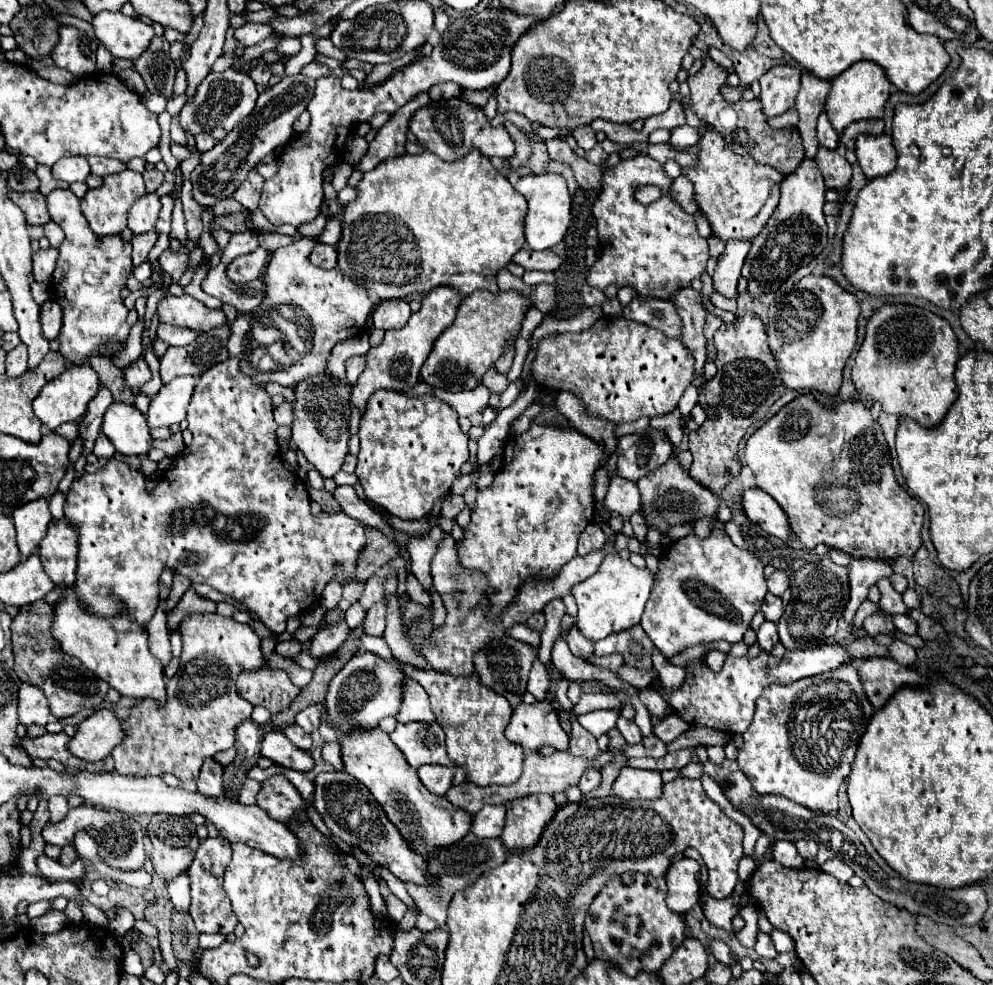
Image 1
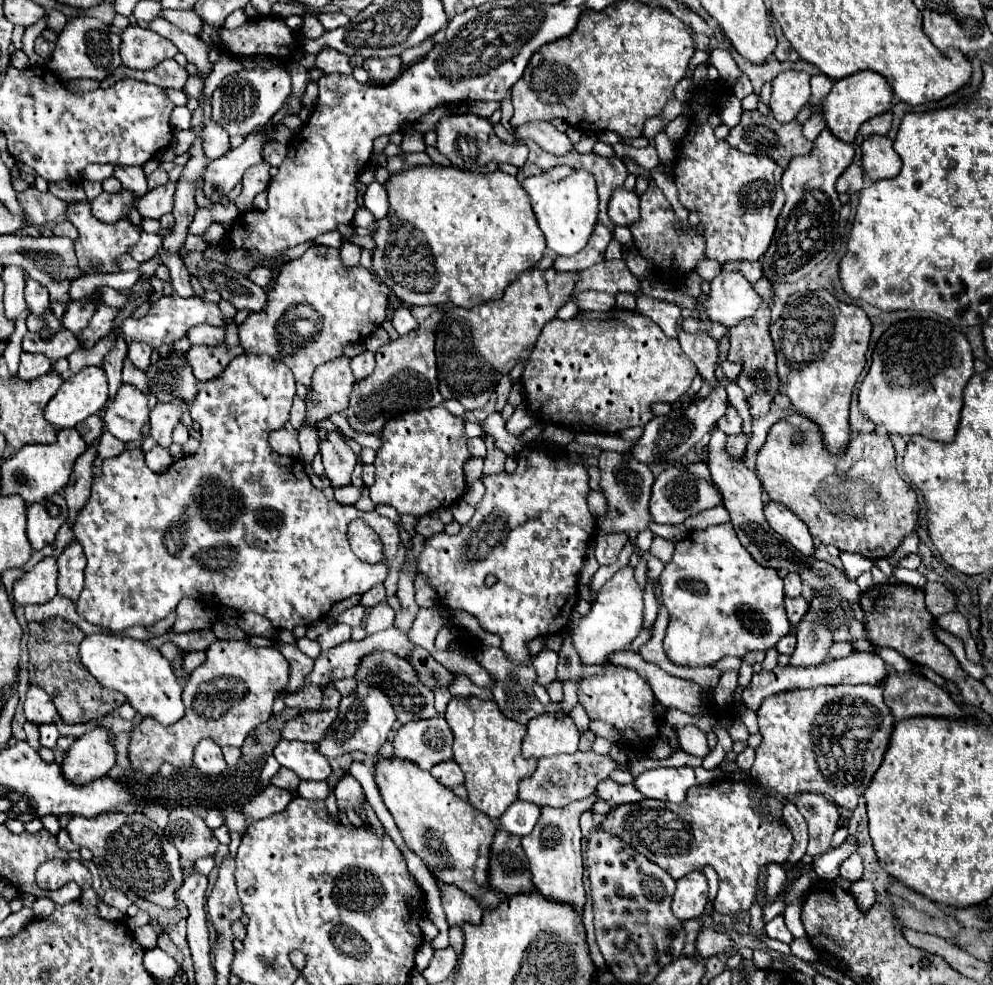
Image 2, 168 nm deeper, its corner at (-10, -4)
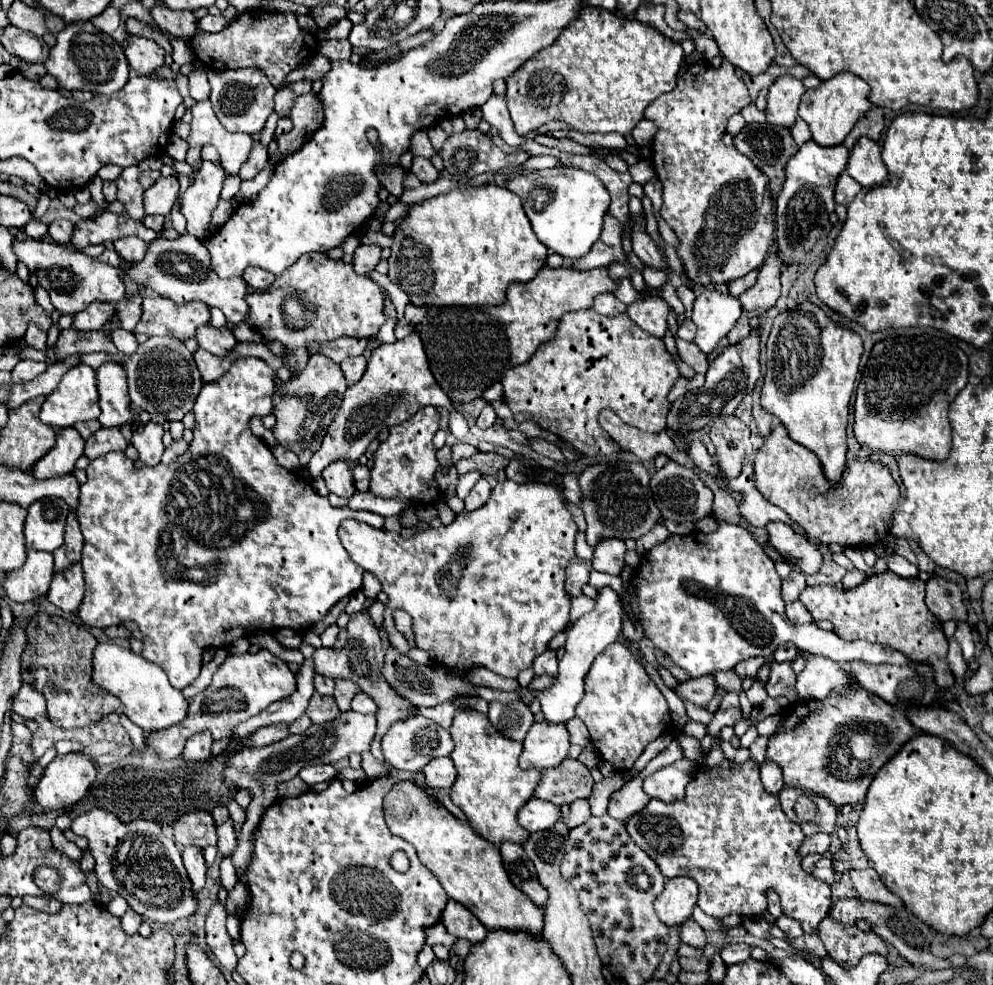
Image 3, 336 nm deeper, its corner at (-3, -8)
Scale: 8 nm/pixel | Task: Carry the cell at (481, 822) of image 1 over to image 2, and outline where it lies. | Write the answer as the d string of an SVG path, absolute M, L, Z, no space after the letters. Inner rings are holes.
M515 801L499 817L497 829L509 831L511 835L517 835L517 837L525 837L527 833L533 831L537 819L539 819L539 807L537 805L527 803L527 801Z

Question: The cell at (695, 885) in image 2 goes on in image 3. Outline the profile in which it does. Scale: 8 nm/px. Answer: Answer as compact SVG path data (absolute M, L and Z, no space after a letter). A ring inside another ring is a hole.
M690 877L668 879L664 891L654 899L656 915L668 927L682 925L692 915L696 897L698 897L698 885L694 879Z

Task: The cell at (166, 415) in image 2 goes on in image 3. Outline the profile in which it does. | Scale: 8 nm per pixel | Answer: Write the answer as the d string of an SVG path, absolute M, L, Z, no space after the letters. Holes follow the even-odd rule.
M146 423L142 427L142 431L134 431L132 439L130 439L130 445L138 451L140 455L140 461L144 465L158 465L160 463L160 457L164 453L164 445L162 445L162 425L158 423Z

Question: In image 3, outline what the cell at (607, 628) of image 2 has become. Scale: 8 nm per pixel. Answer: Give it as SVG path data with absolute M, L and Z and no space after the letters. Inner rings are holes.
M604 587L596 599L596 607L594 611L590 611L588 615L580 617L576 623L572 623L566 633L568 633L568 641L566 641L566 653L564 657L560 659L560 671L554 679L554 685L536 693L536 695L530 695L526 693L526 689L522 687L522 695L524 695L524 701L528 703L530 699L538 697L540 705L542 705L542 713L546 717L546 721L550 723L566 723L570 721L572 717L576 717L574 709L576 705L580 703L582 695L584 695L584 679L590 671L590 665L592 661L596 659L598 653L602 653L608 645L612 645L614 641L618 641L618 633L622 629L622 603L620 603L620 595L612 589L612 587Z

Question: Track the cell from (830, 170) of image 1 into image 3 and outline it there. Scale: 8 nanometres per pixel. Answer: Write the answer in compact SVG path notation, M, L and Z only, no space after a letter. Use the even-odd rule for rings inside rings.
M842 173L838 177L836 189L834 189L834 201L842 203L842 205L848 205L850 201L854 201L854 197L860 193L860 189L862 187L848 173Z

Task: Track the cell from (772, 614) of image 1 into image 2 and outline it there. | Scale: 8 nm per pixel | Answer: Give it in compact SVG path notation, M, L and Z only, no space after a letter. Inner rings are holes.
M785 597L785 611L787 611L787 619L789 619L789 623L791 623L791 627L795 627L795 623L799 623L801 621L801 617L805 615L805 611L807 611L807 607L809 607L809 603L805 601L805 599L801 599L801 597L797 597L797 599L789 599L789 597Z

